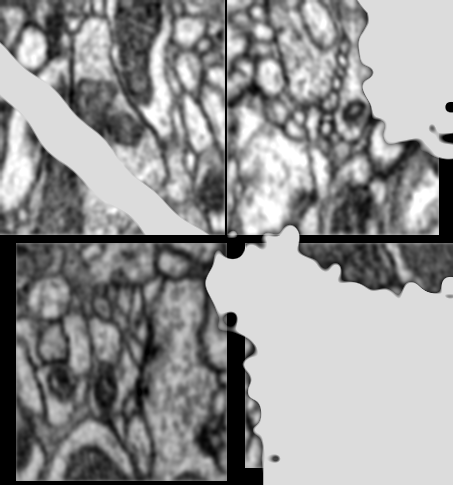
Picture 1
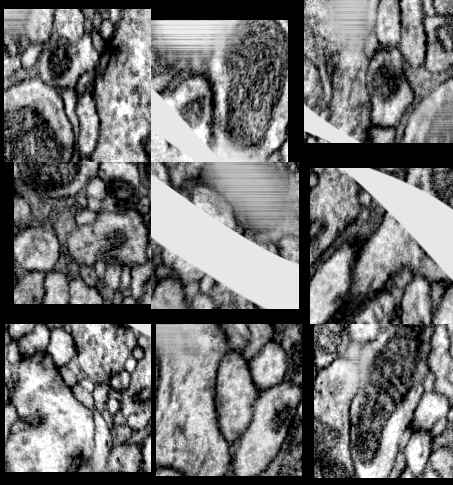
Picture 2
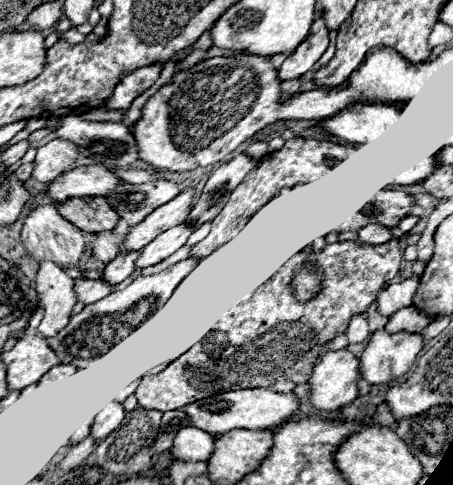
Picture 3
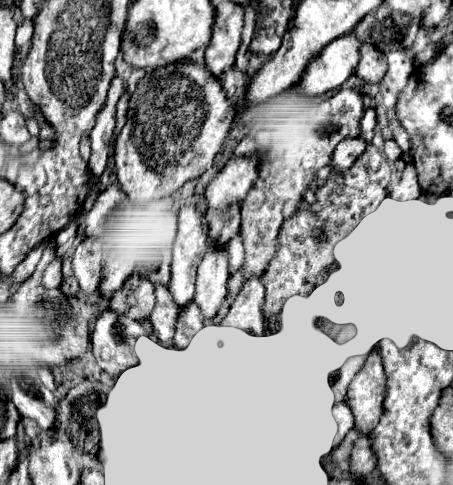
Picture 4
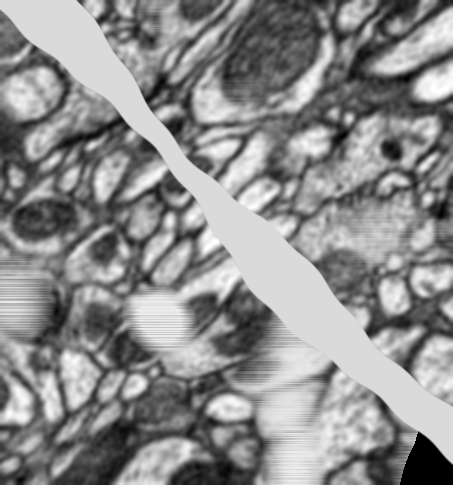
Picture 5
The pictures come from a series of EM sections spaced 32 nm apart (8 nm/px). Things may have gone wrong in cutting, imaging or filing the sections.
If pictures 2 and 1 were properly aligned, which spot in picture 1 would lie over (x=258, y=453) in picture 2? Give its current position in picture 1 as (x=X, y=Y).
(x=18, y=186)

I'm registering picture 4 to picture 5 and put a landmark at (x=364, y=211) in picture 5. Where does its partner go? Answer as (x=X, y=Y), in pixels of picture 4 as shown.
(x=327, y=205)

